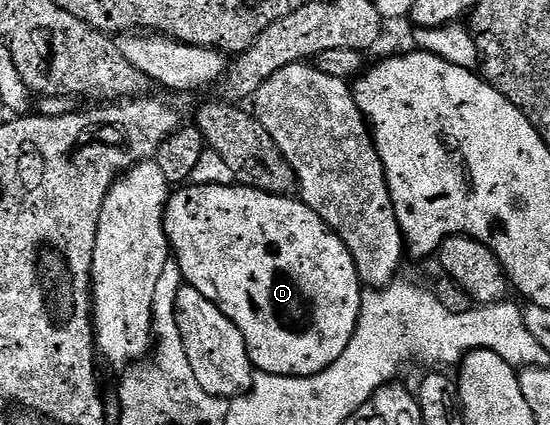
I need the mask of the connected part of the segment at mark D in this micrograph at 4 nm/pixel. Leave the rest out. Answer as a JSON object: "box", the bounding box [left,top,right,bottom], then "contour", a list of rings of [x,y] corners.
{"box":[166,183,365,377],"contour":[[[238,183],[183,187],[170,194],[167,202],[166,223],[167,237],[171,241],[171,248],[179,262],[180,271],[184,273],[186,280],[194,289],[201,291],[201,295],[205,295],[205,299],[214,301],[217,308],[239,328],[245,339],[245,347],[249,351],[252,366],[260,374],[268,373],[274,377],[312,377],[318,373],[324,373],[330,365],[337,363],[337,359],[341,359],[341,355],[345,355],[345,349],[349,347],[349,341],[353,339],[355,334],[359,315],[363,312],[365,286],[350,245],[302,199],[296,199],[291,195],[266,193],[260,189],[251,189],[248,185]]]}

